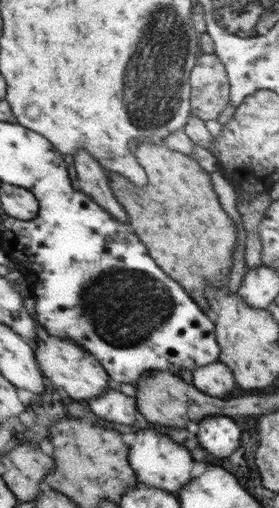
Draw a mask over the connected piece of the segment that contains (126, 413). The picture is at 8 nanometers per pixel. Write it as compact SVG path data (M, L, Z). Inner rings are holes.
M108 388L102 396L90 398L89 407L100 420L106 422L114 422L114 424L136 422L136 398L113 388Z

